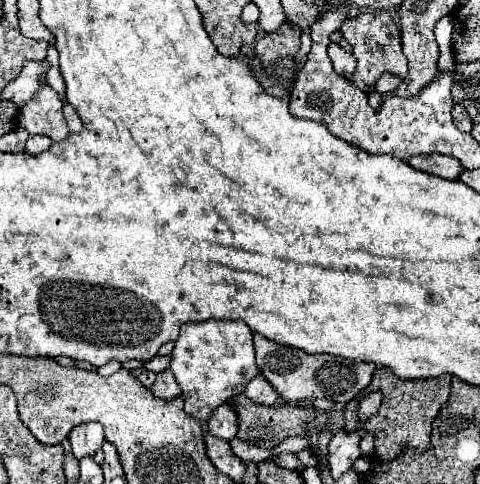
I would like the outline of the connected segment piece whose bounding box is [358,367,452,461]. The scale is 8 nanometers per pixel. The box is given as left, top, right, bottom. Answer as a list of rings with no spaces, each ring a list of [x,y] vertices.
[[[380,367],[374,371],[370,387],[366,391],[362,391],[358,397],[366,395],[370,391],[382,391],[384,393],[384,401],[382,401],[380,411],[370,421],[364,423],[364,431],[370,431],[376,435],[374,452],[379,459],[382,461],[394,459],[400,453],[402,445],[410,445],[418,451],[428,449],[432,421],[450,395],[450,379],[452,379],[450,375],[442,375],[442,377],[434,377],[434,379],[402,381],[386,367]]]

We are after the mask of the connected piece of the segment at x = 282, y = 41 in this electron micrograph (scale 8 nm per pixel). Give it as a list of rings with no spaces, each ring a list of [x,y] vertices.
[[[284,23],[276,33],[264,35],[256,43],[256,55],[262,61],[262,67],[276,65],[280,59],[294,57],[300,49],[300,29]]]

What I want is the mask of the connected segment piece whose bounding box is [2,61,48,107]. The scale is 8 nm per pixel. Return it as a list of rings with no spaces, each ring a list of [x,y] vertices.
[[[28,61],[20,73],[20,77],[16,77],[4,91],[2,97],[10,99],[16,107],[26,105],[42,87],[40,85],[40,75],[48,71],[48,63],[46,61]]]

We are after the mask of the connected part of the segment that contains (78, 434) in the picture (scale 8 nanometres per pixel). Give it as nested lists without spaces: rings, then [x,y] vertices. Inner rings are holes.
[[[84,423],[78,425],[70,431],[68,435],[70,445],[72,445],[72,453],[76,459],[82,459],[86,455],[94,455],[102,443],[104,443],[104,429],[100,423]]]

